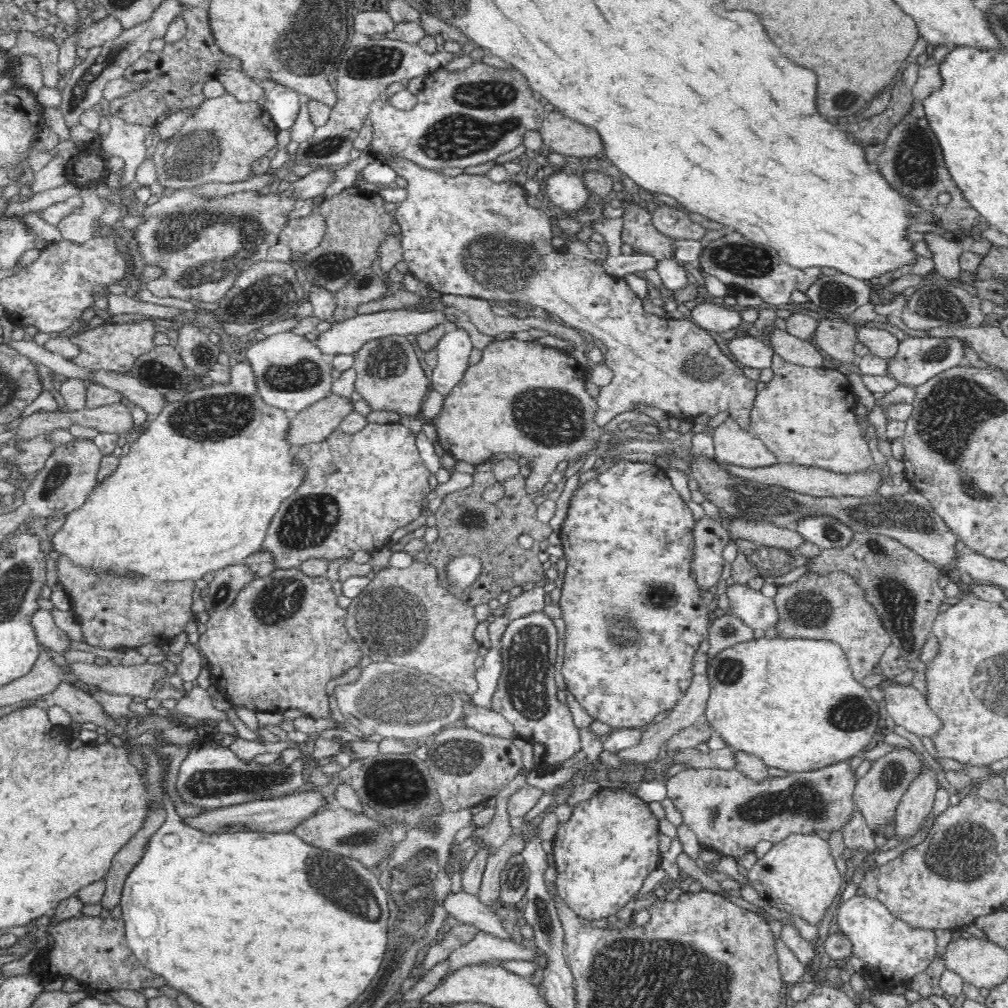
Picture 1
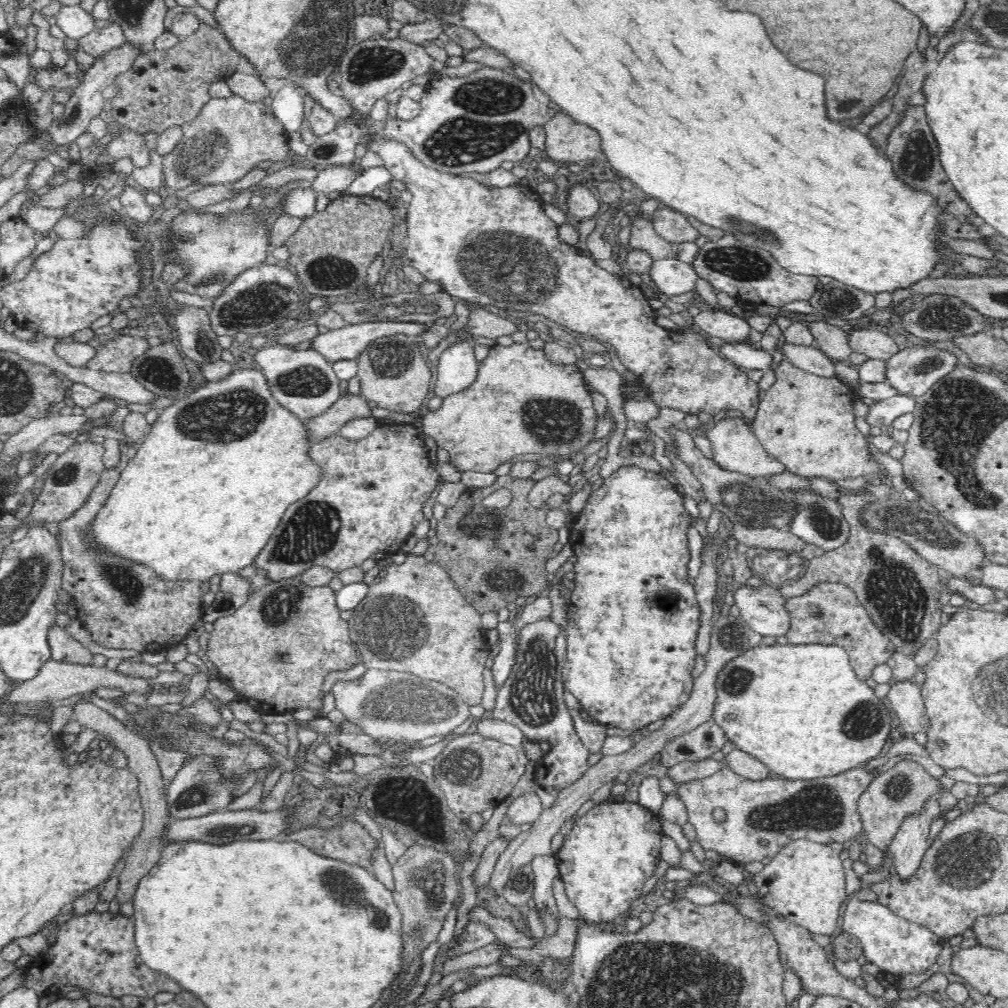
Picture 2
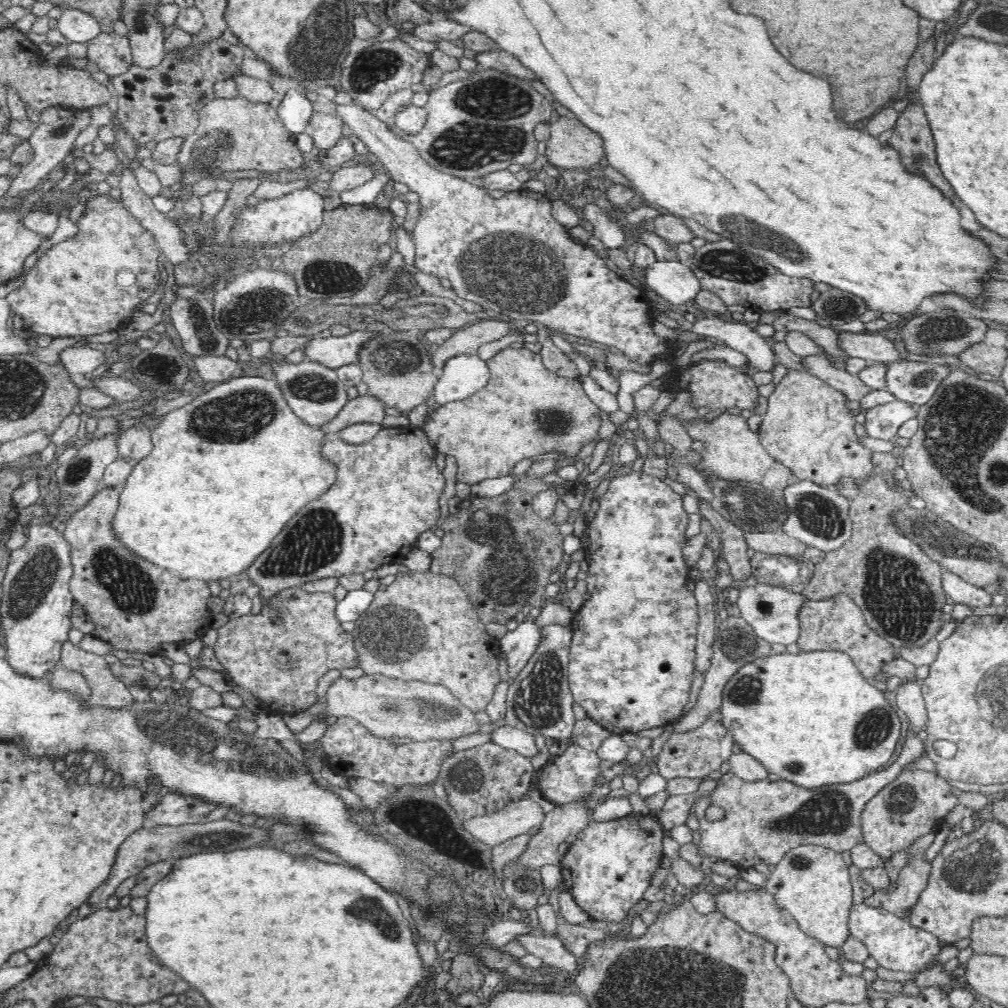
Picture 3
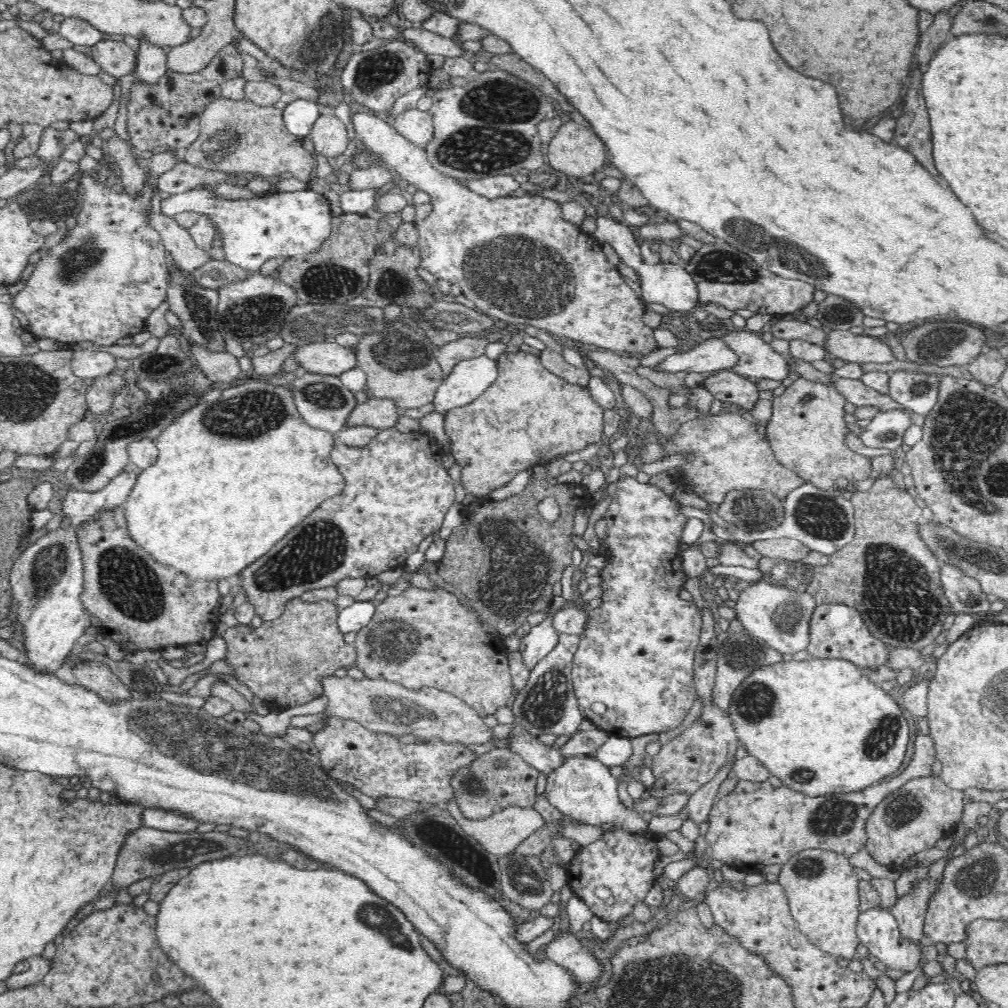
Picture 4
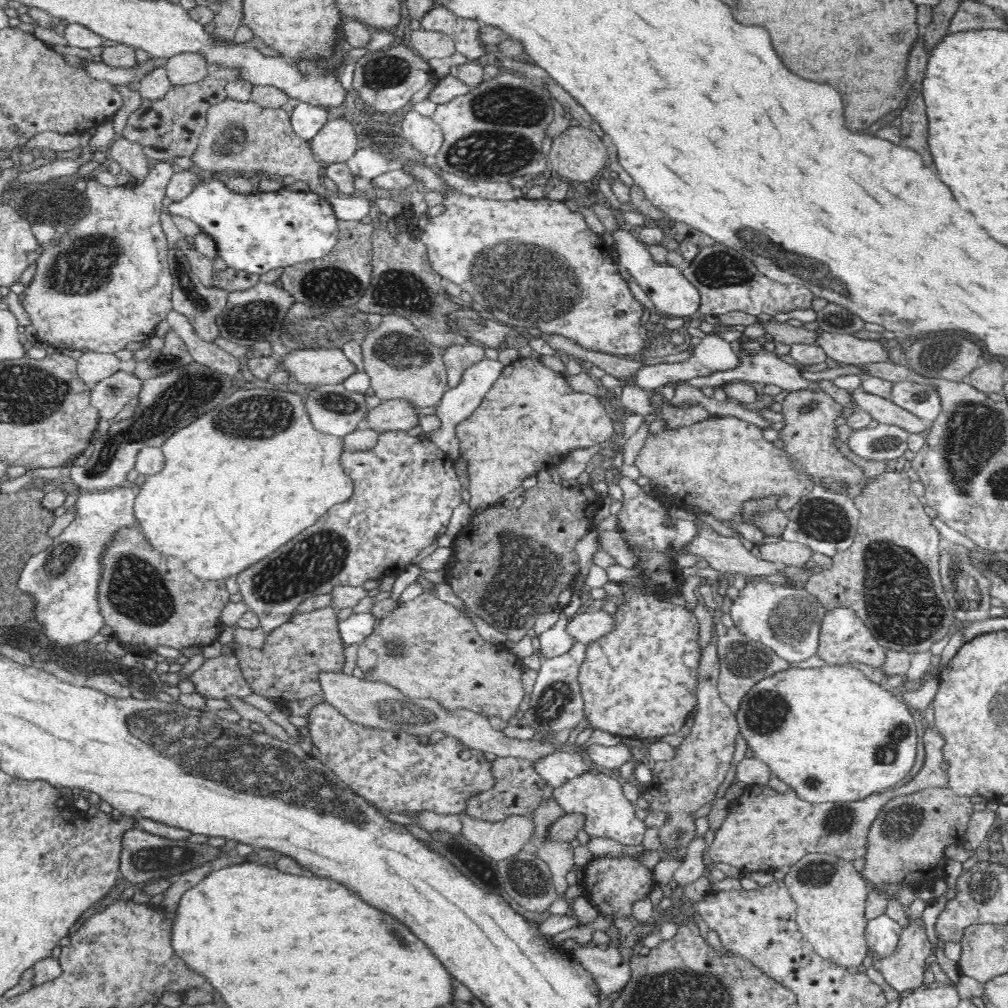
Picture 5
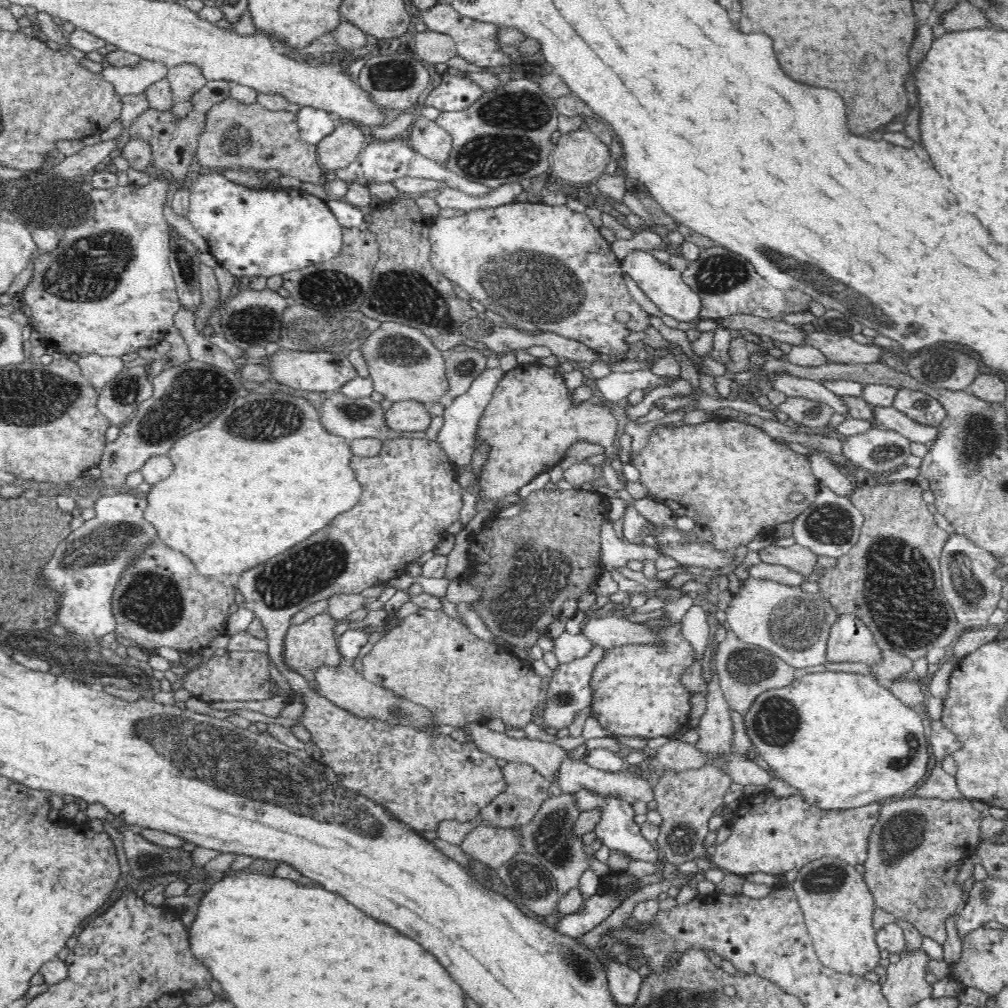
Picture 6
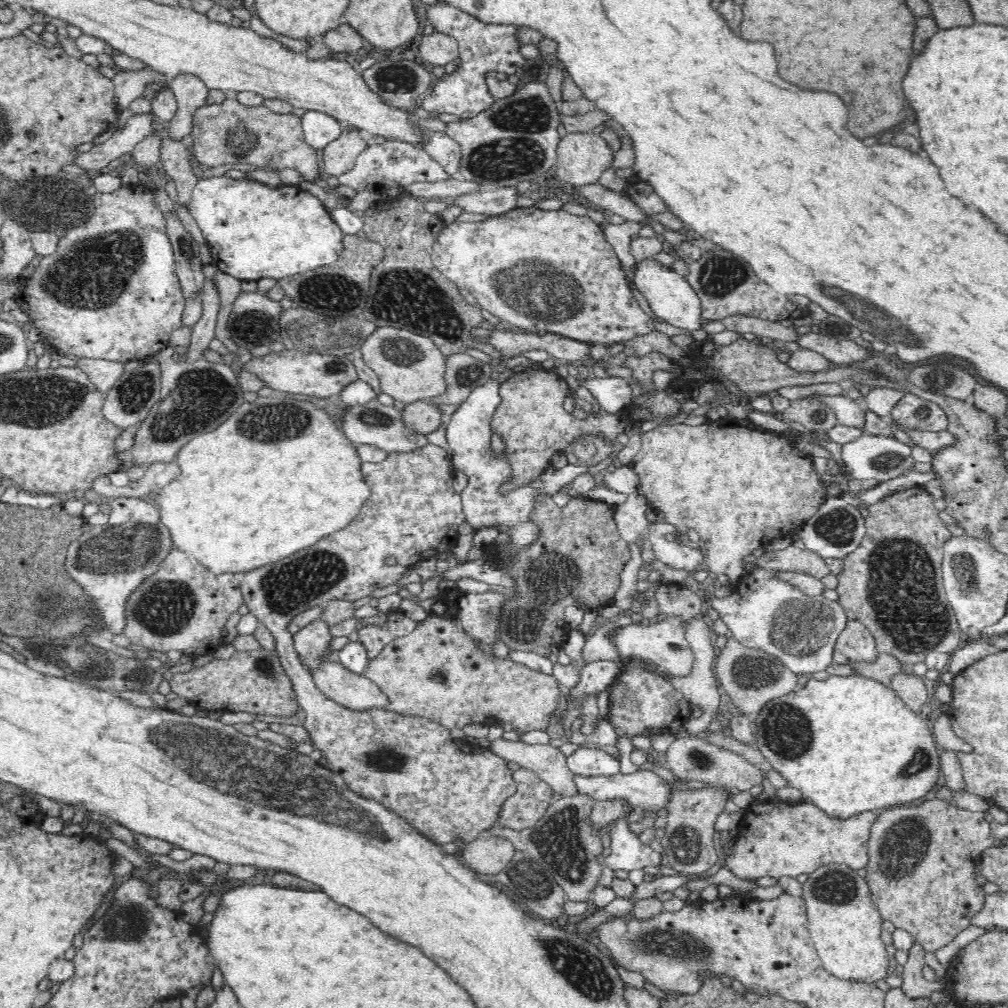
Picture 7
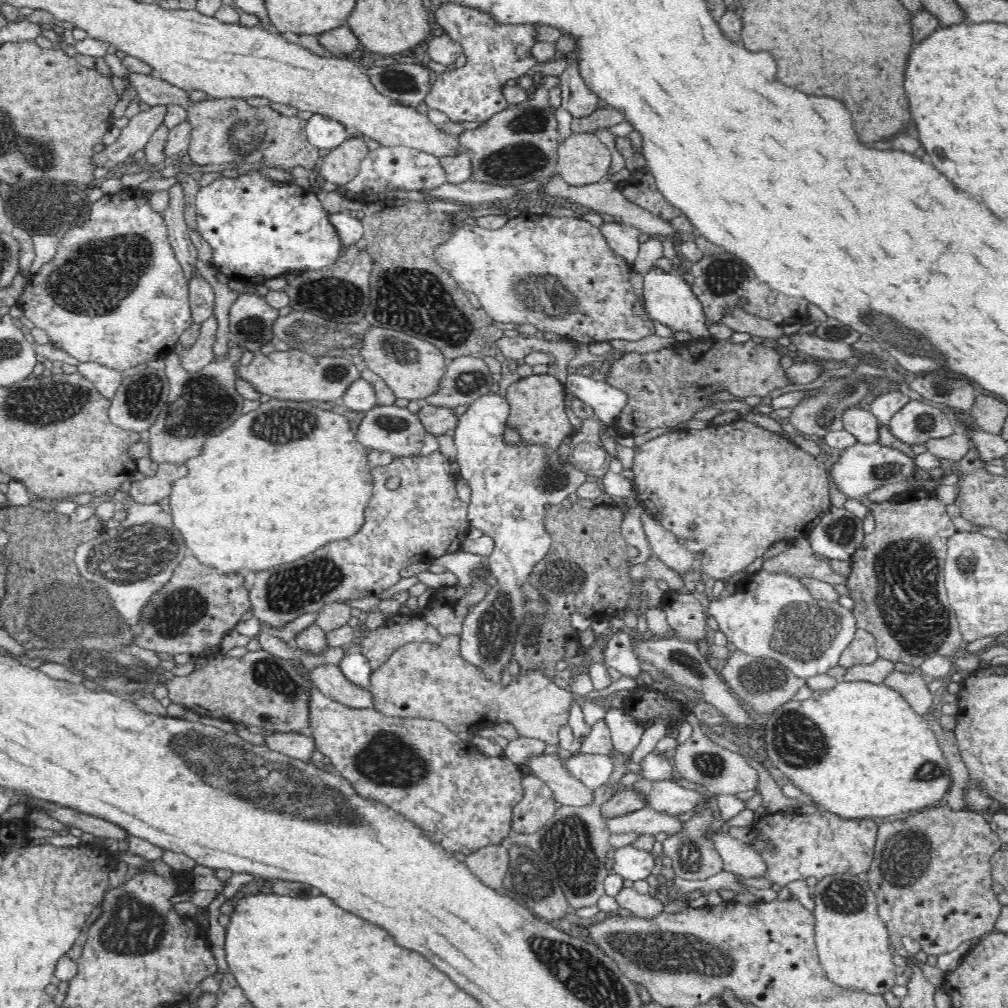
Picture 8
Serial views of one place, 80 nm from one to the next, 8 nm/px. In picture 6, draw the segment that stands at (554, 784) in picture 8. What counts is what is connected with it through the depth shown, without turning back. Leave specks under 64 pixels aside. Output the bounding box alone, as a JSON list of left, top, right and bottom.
[457,720,568,783]

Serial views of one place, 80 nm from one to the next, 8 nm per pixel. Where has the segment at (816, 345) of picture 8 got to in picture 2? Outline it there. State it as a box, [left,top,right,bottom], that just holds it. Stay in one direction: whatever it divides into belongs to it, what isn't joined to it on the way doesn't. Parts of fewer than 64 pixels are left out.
[850,326,898,361]

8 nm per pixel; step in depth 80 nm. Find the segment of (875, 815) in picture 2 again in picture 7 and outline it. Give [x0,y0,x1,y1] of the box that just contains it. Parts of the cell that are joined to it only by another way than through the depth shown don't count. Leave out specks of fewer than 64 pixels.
[865,797,997,952]

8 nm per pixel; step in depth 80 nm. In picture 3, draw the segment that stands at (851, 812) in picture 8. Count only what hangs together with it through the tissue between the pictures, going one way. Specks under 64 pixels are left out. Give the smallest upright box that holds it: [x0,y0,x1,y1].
[716,649,901,787]

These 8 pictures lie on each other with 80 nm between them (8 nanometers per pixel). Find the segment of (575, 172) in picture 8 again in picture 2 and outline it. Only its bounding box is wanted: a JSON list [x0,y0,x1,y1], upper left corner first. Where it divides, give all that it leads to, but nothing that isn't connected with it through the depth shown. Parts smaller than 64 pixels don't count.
[541,113,601,164]

